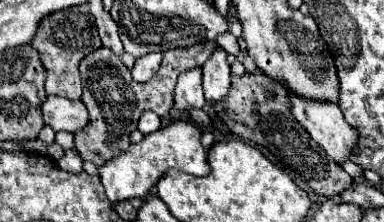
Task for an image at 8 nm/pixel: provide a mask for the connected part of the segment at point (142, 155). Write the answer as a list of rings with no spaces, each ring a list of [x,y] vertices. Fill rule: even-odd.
[[[170,119],[168,125],[160,127],[150,135],[144,135],[140,143],[130,145],[126,151],[116,155],[116,159],[110,159],[102,167],[98,167],[100,181],[106,189],[106,197],[112,203],[132,197],[144,197],[168,169],[178,169],[198,177],[208,175],[210,167],[206,161],[206,149],[200,143],[200,135],[202,133],[196,125],[182,119]]]

